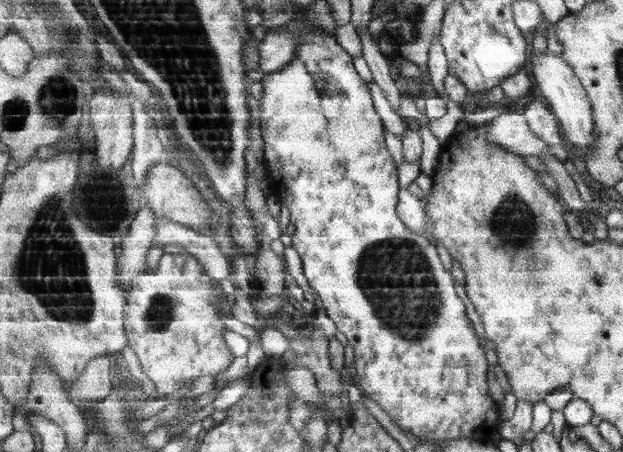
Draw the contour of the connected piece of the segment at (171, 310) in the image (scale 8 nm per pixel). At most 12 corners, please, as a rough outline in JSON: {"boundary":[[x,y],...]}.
{"boundary":[[164,253],[126,318],[155,395],[228,370],[217,284]]}

